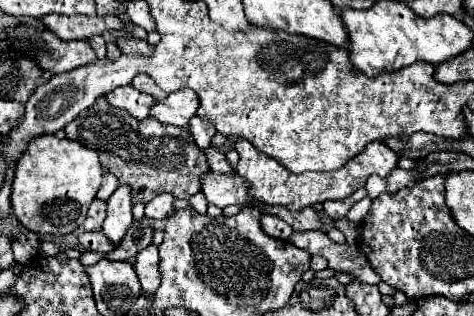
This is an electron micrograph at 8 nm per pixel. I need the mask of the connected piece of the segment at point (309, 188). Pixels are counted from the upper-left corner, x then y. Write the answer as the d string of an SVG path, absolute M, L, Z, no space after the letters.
M237 140L235 150L239 152L239 164L235 172L243 176L251 184L251 196L259 198L265 204L279 204L291 210L301 210L305 206L313 206L327 200L343 200L351 196L357 188L361 188L371 174L377 174L381 178L389 176L391 170L397 168L399 154L395 154L387 144L373 142L369 144L361 154L357 154L353 160L349 160L343 168L335 172L305 172L305 174L293 174L287 168L283 168L275 158L259 152L251 142Z

